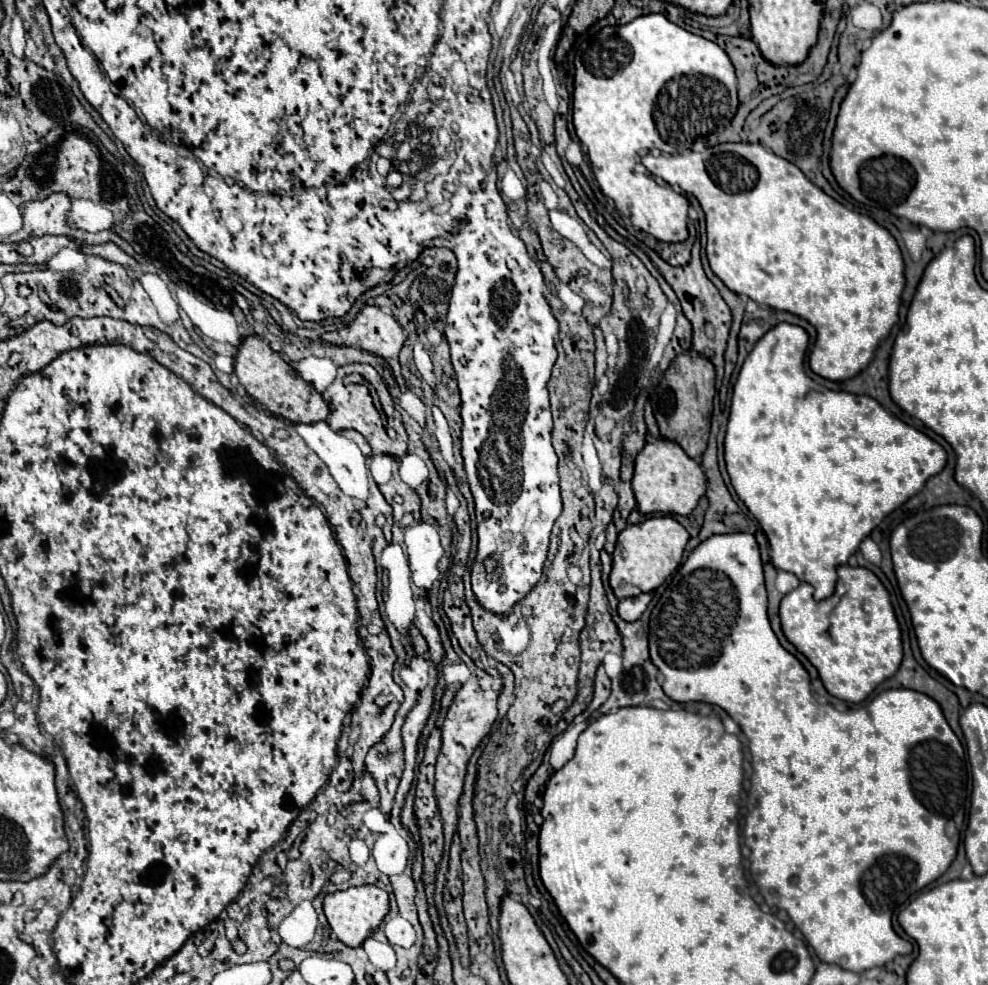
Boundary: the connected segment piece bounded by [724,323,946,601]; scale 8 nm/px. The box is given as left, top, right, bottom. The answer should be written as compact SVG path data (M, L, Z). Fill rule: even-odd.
M790 323L776 325L754 345L734 385L724 459L732 487L770 541L774 567L810 583L816 589L814 599L822 601L834 593L838 565L844 565L856 553L862 539L888 513L916 495L928 477L944 469L946 451L928 435L892 417L876 399L830 391L814 383L804 371L806 349L808 333Z

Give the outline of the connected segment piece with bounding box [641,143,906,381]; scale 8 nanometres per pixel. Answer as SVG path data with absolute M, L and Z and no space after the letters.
M722 143L716 147L708 147L704 153L694 153L692 149L687 149L683 153L664 153L660 149L649 149L648 153L641 157L641 162L652 173L662 177L666 183L670 185L680 185L682 191L694 195L704 213L706 213L706 229L708 229L708 245L706 245L706 255L708 255L708 263L712 267L712 271L724 281L724 285L728 285L728 289L732 289L738 295L746 295L756 303L764 303L772 309L780 309L780 311L788 311L794 315L804 317L806 321L810 321L816 331L818 331L818 339L816 345L810 351L810 369L820 375L826 377L830 381L844 381L844 379L852 379L856 377L860 371L864 371L868 367L868 363L874 357L874 351L878 347L878 343L890 333L892 325L898 321L898 307L900 307L900 295L904 289L904 261L902 261L902 253L900 247L896 243L896 239L890 235L888 229L880 227L874 219L870 219L868 215L856 213L848 207L844 207L842 203L838 203L836 199L828 197L820 187L816 187L794 163L774 155L772 151L768 151L764 145L760 143Z

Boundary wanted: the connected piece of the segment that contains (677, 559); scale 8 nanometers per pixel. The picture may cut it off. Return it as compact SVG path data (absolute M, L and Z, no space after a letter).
M668 515L652 517L638 525L628 525L618 535L618 543L612 553L614 563L610 573L610 585L616 597L626 599L660 587L666 581L666 577L682 563L684 547L688 541L690 541L690 533L686 531L686 527Z

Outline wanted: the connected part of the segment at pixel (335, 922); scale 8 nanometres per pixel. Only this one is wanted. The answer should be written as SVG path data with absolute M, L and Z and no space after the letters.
M362 885L362 887L348 887L344 891L336 891L332 895L326 895L324 899L324 913L330 923L332 933L348 947L360 947L366 937L370 937L386 913L388 907L388 893L376 885Z

